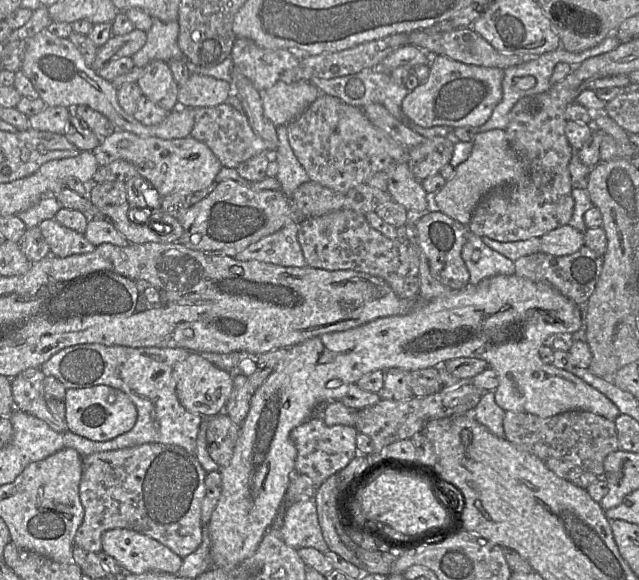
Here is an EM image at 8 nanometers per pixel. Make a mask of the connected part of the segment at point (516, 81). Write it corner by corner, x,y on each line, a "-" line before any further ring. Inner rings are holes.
608,36
597,46
585,51
569,52
563,48
559,48
558,50
534,57
521,65
505,69
502,83
502,99
494,108
488,121
479,127
476,127
476,130
479,130
479,132
486,132
492,129
501,129
506,131
510,122
510,112
520,99
534,94
544,93
552,87
550,78
554,71
554,67
558,63
568,63
570,66
578,66
590,57
614,50
620,44
621,42
615,36

